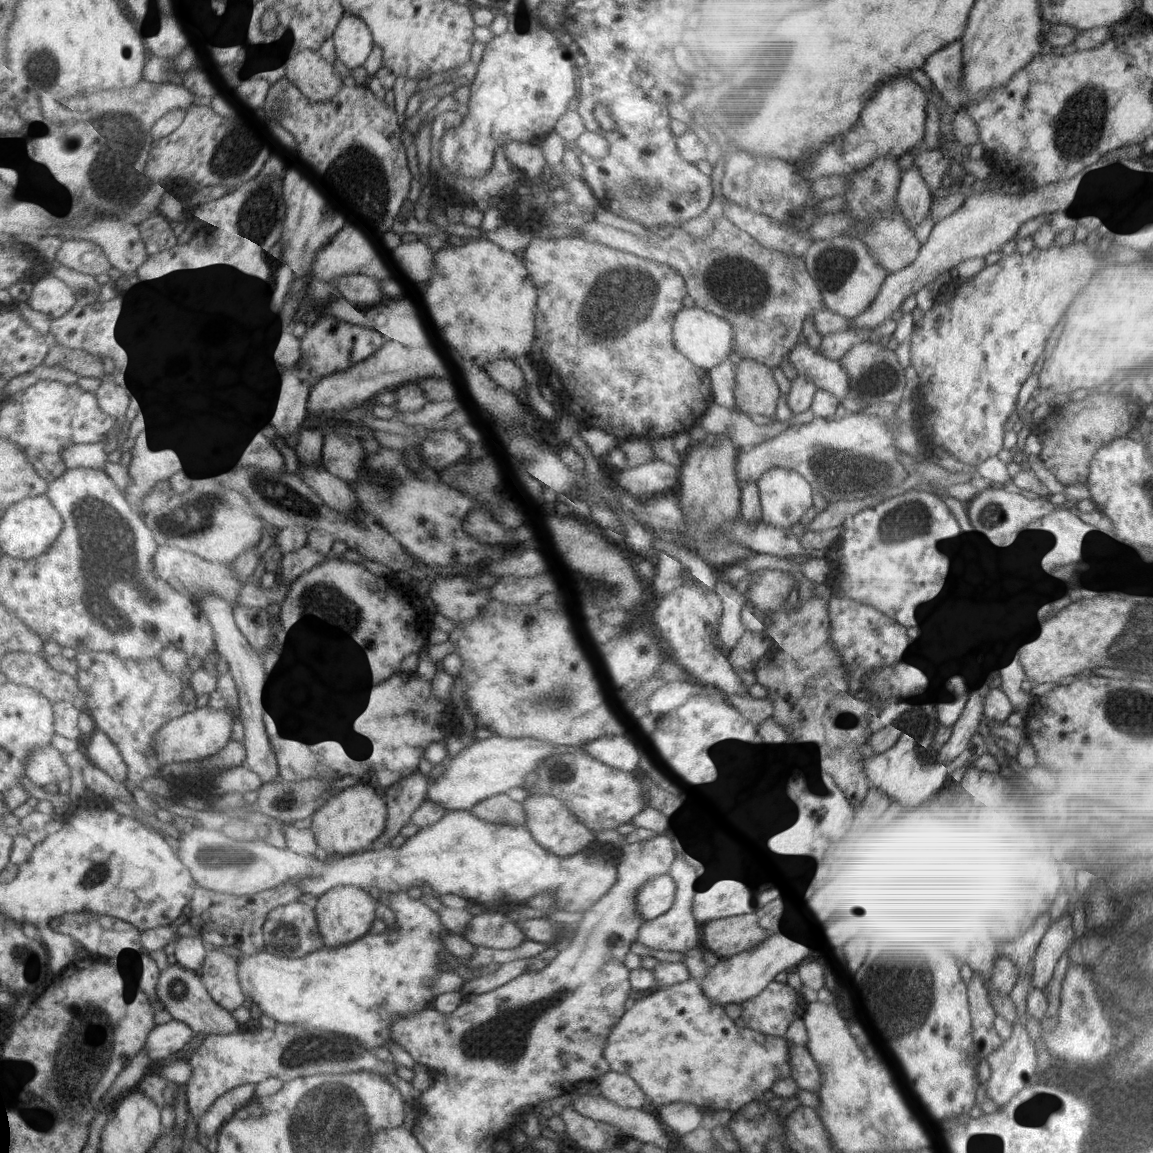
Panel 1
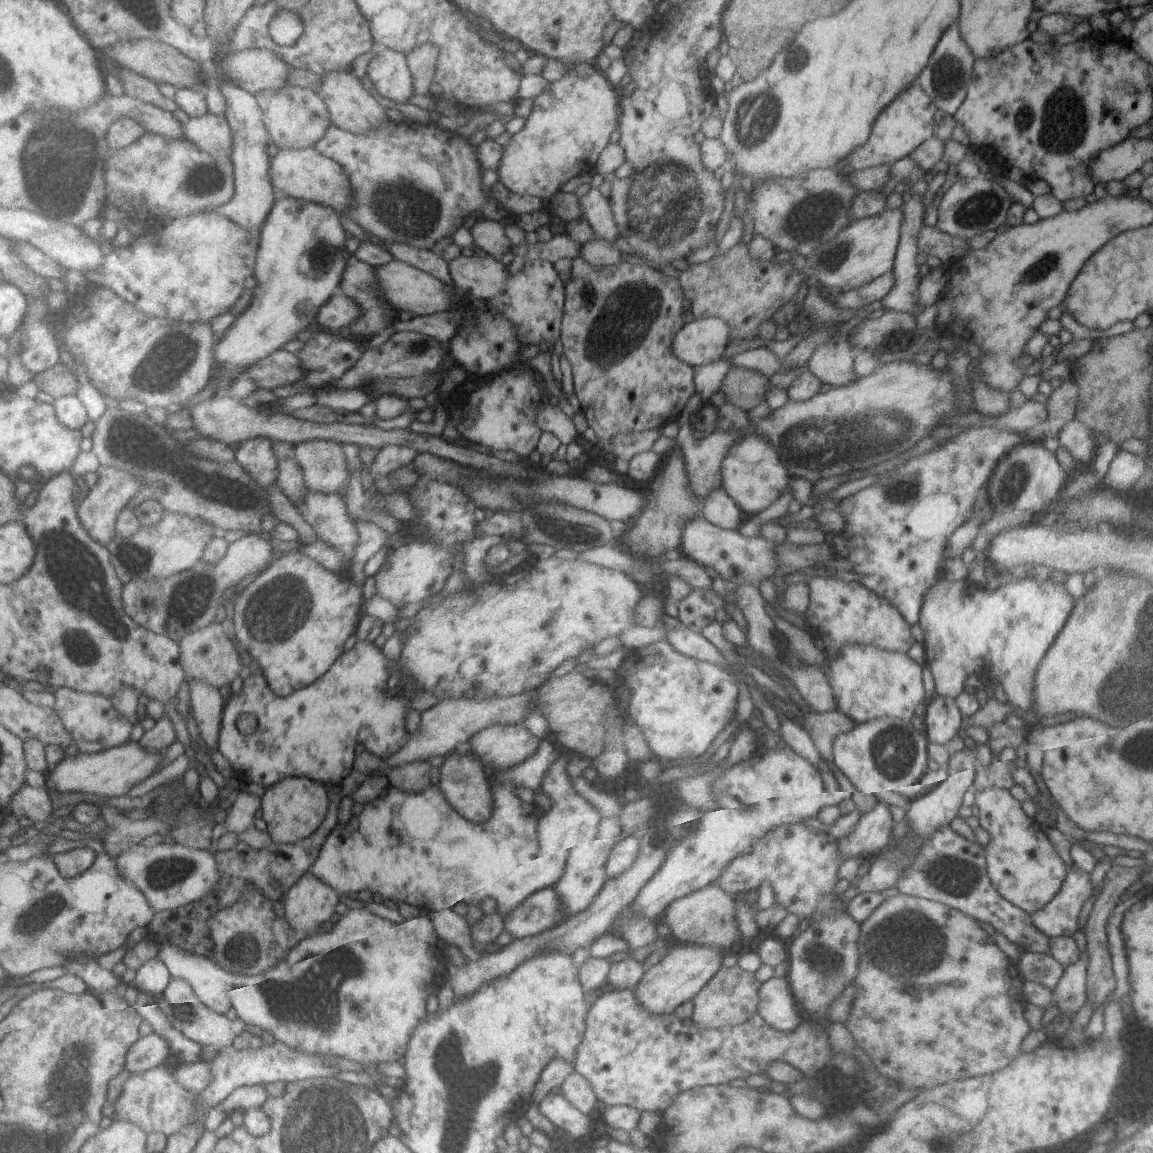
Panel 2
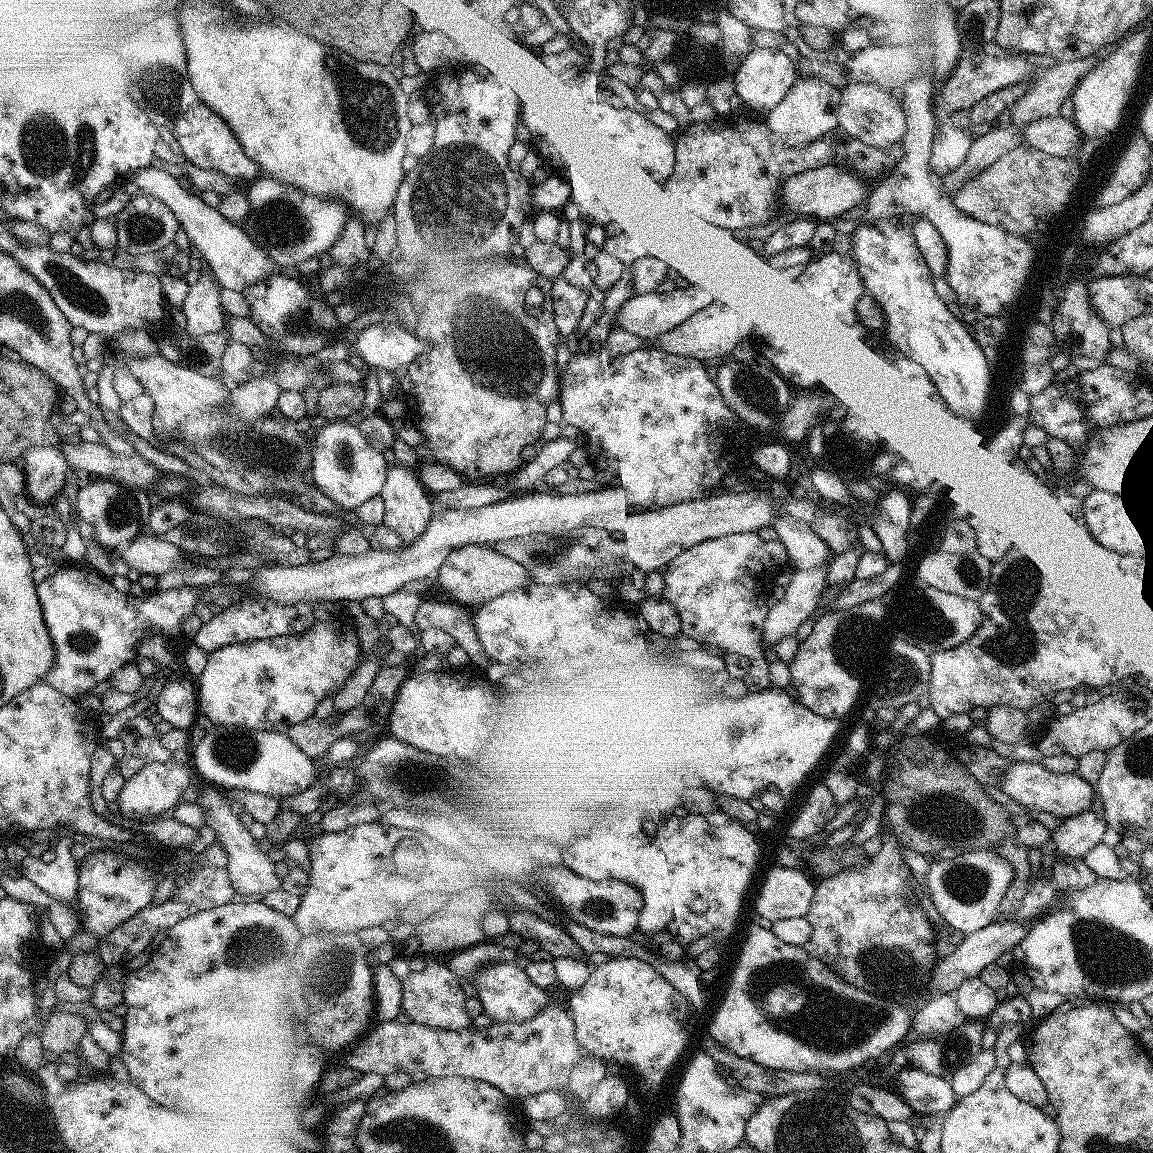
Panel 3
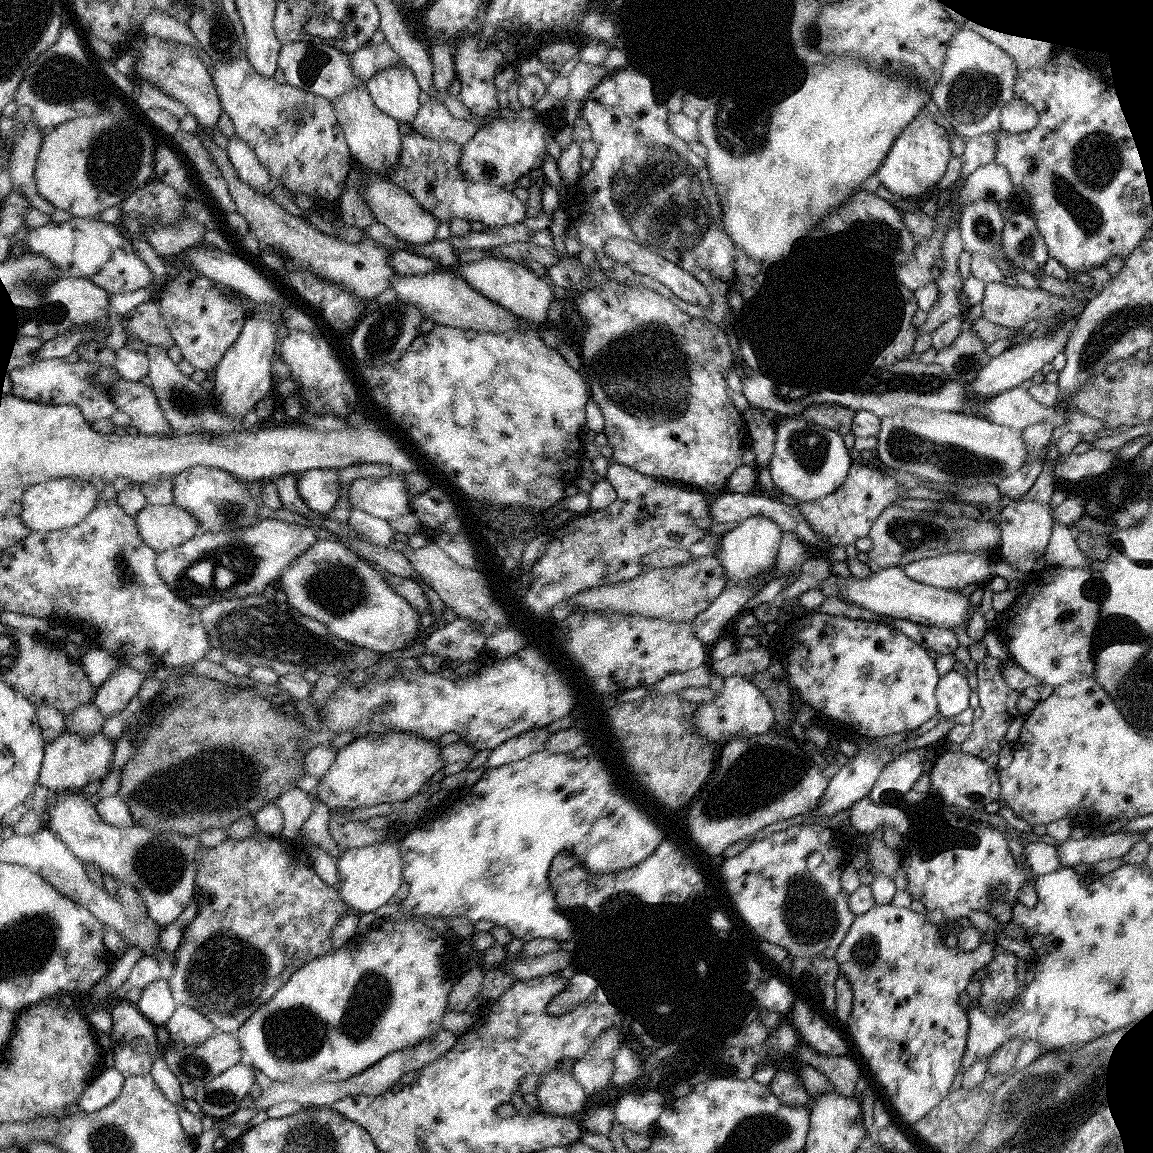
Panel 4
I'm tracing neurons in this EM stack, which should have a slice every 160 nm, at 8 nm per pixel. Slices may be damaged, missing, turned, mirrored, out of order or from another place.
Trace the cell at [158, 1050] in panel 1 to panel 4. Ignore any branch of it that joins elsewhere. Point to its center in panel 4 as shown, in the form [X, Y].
[107, 1088]

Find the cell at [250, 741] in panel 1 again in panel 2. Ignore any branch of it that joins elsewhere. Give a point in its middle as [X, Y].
[208, 707]

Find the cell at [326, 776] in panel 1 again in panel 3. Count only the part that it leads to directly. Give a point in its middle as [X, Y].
[783, 744]

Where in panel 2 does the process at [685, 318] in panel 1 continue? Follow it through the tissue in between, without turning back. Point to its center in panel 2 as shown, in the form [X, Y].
[701, 341]

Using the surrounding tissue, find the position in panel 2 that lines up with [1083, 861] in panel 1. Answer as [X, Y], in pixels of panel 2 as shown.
[1117, 872]

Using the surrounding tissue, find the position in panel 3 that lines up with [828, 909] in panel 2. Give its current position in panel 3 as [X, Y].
[337, 913]

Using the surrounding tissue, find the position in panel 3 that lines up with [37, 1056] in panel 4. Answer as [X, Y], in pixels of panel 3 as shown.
[1102, 1053]

